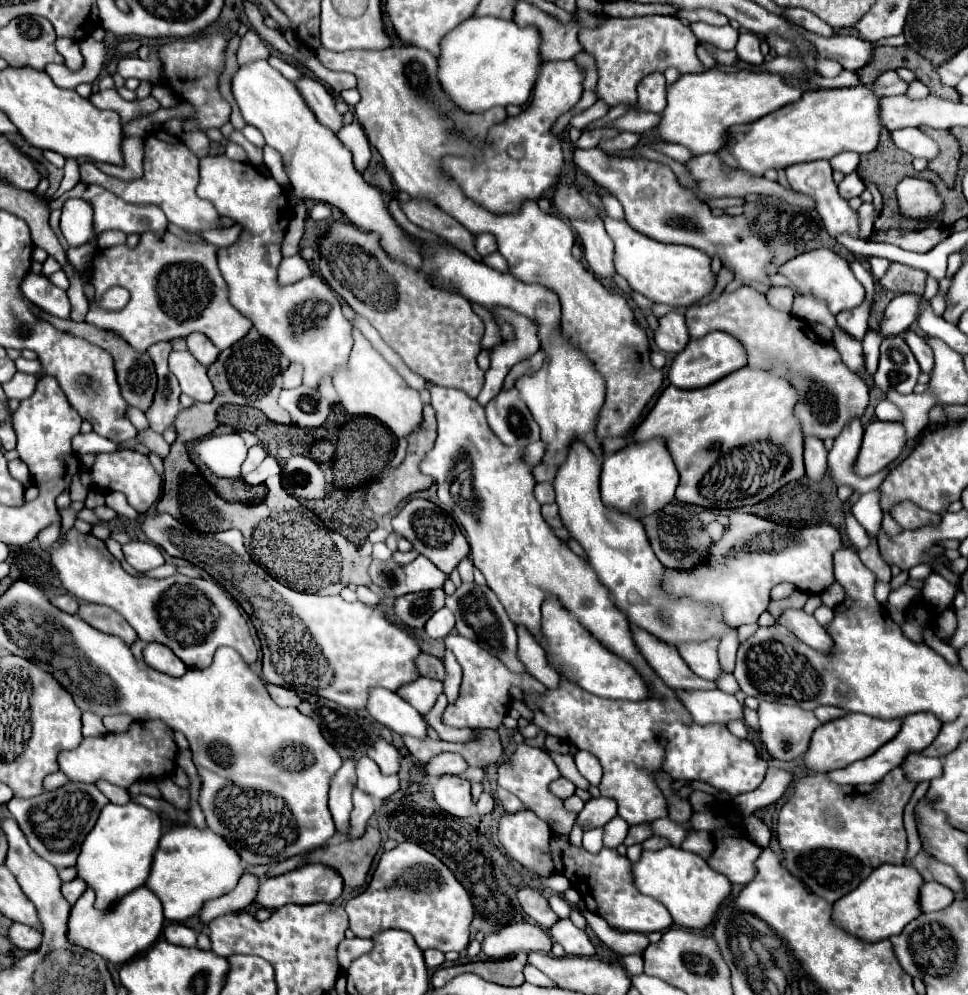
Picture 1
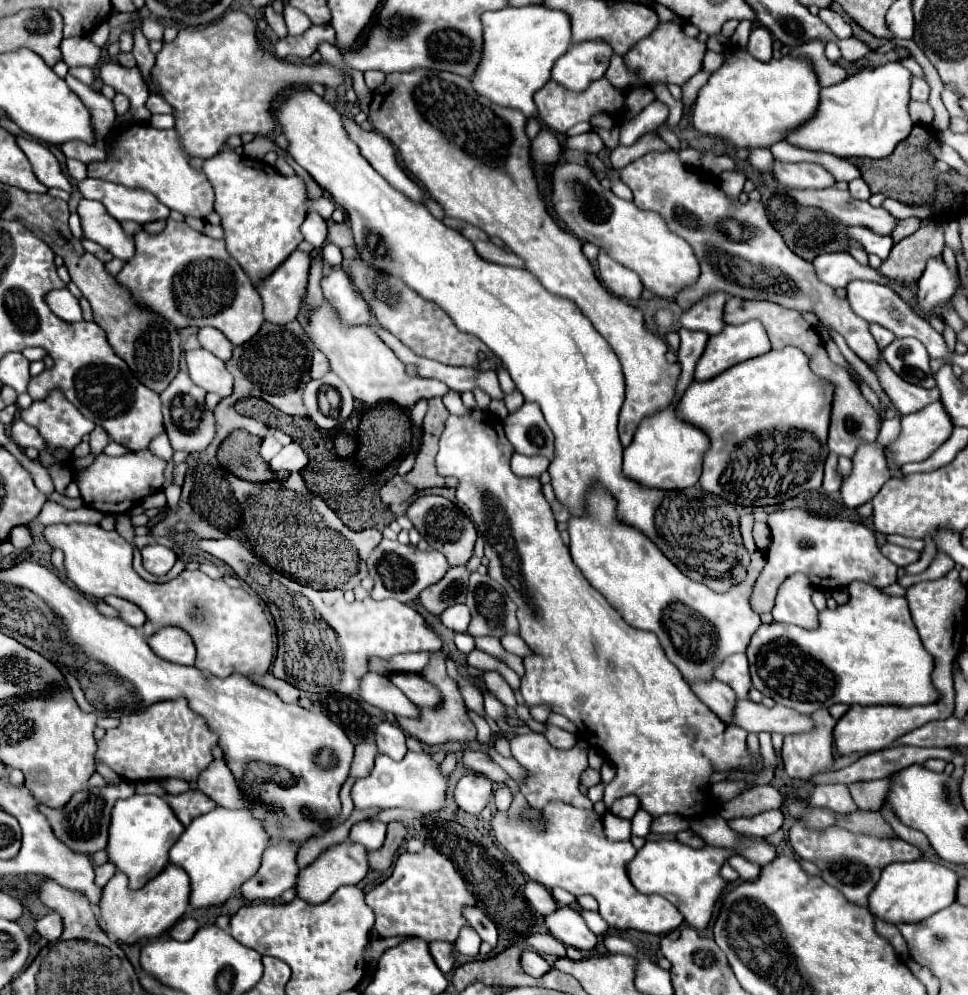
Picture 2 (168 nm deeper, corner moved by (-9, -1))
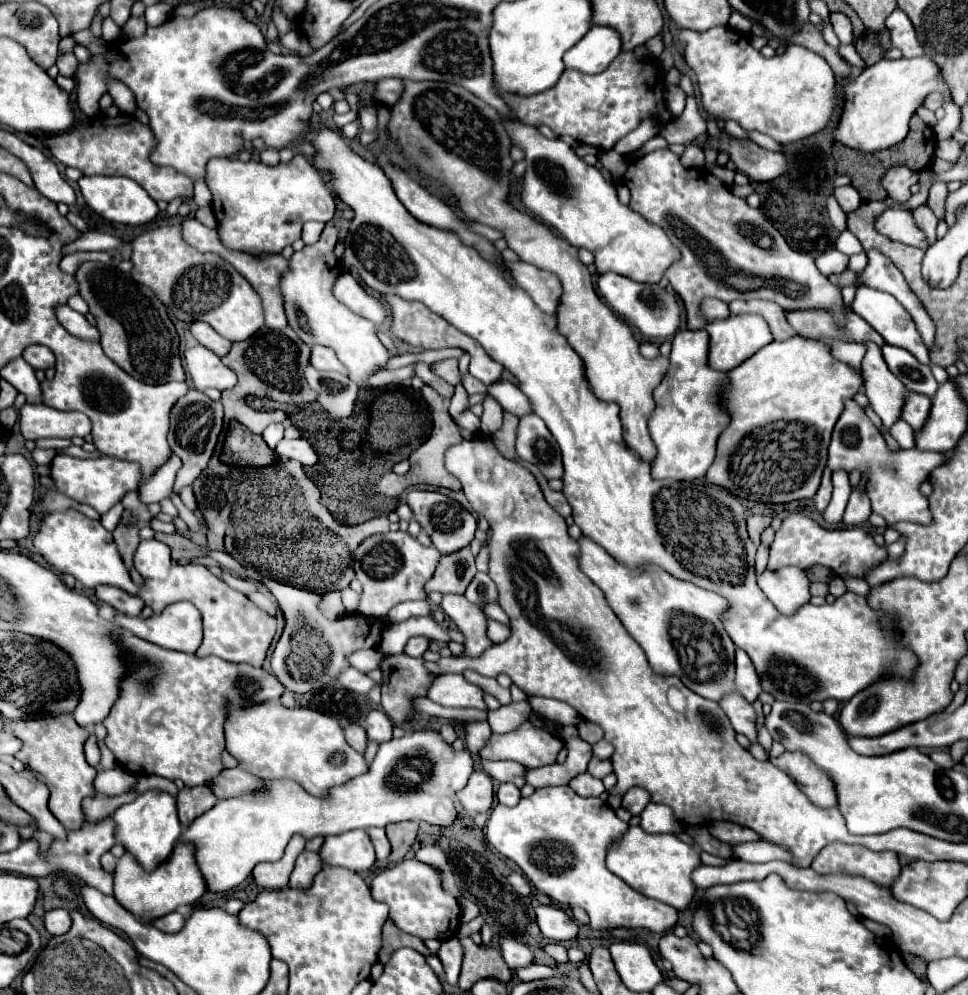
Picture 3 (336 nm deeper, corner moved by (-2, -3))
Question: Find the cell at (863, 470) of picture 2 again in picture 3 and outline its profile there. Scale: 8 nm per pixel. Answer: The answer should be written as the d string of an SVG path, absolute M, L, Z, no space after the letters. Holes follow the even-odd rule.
M859 485L851 491L849 503L847 503L845 513L843 513L843 521L851 527L851 525L865 523L869 515L871 515L871 503L867 497L867 489L863 485Z

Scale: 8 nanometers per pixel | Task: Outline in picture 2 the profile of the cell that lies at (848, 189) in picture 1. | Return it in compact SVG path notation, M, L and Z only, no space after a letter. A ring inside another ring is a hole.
M854 179L854 181L850 181L850 183L848 183L848 191L850 191L850 195L852 195L854 199L866 201L866 199L870 197L870 189L868 189L868 185L864 183L864 179Z

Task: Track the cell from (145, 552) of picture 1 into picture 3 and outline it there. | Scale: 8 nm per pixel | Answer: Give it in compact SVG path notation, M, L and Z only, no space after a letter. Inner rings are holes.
M141 541L135 551L135 569L143 579L165 579L171 567L169 547L161 541Z

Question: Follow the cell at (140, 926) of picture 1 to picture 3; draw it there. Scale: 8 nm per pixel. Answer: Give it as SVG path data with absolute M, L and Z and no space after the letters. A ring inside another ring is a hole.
M177 843L169 859L159 865L155 871L145 873L131 855L123 855L117 863L113 879L113 897L119 901L123 909L127 909L133 917L137 917L141 923L153 923L155 919L177 911L181 905L193 905L207 889L203 883L203 877L199 875L199 869L195 867L193 859L193 847L187 843Z

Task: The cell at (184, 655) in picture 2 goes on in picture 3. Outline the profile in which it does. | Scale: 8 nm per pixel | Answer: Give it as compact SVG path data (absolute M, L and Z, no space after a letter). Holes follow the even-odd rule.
M179 601L179 603L173 603L171 607L167 607L163 613L159 615L153 615L149 619L141 619L141 617L125 617L121 613L115 615L113 619L119 627L125 627L127 631L131 631L133 635L137 635L139 639L145 639L149 643L155 643L163 649L169 649L169 651L181 651L181 653L189 653L193 655L197 651L197 647L201 645L201 615L197 611L197 607L193 607L191 603L187 601Z

